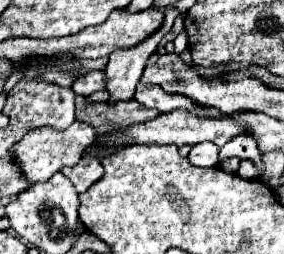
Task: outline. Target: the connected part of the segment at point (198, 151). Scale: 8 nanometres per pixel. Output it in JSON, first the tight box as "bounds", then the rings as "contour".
{"bounds":[189,143,219,167],"contour":[[[215,143],[193,145],[189,161],[197,167],[217,167],[219,165],[219,147]]]}

